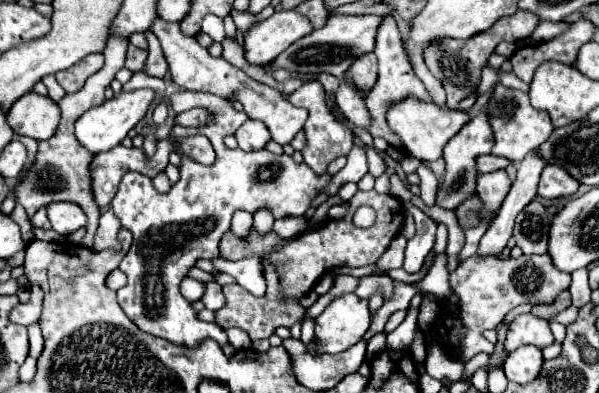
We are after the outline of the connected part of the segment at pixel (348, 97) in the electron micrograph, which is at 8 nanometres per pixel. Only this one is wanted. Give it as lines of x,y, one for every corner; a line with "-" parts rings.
342,82
340,88
336,90
336,104
350,122
354,122
356,126
366,128
370,114
366,112
364,98
356,92
354,86
350,86
348,82

